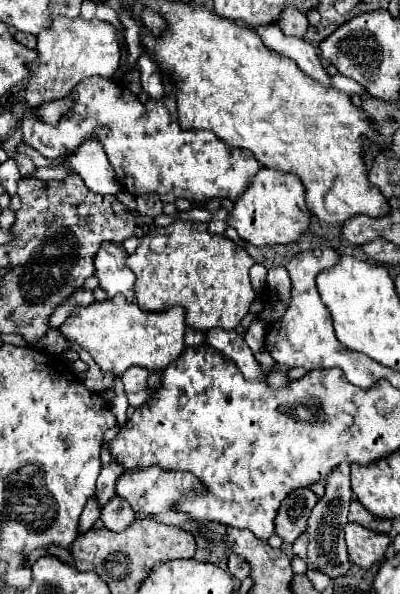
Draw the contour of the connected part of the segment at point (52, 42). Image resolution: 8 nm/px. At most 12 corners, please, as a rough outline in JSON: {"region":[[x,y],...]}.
{"region":[[54,18],[38,34],[26,104],[118,70],[112,24]]}

